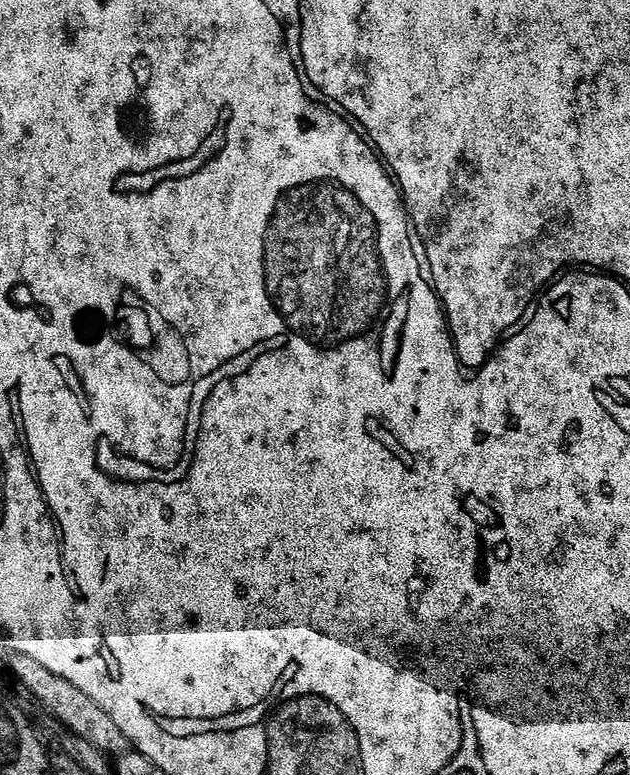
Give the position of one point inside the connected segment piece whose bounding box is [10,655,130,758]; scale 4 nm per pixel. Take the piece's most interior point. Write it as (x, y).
(62, 700)

